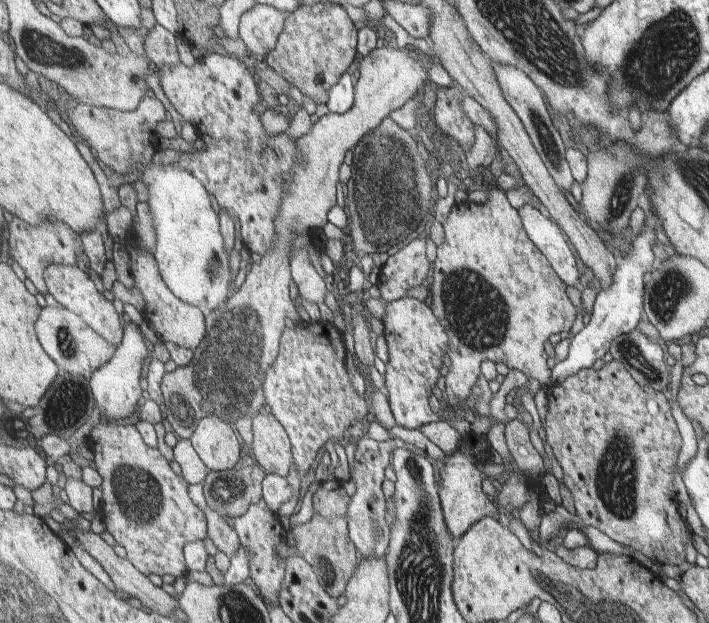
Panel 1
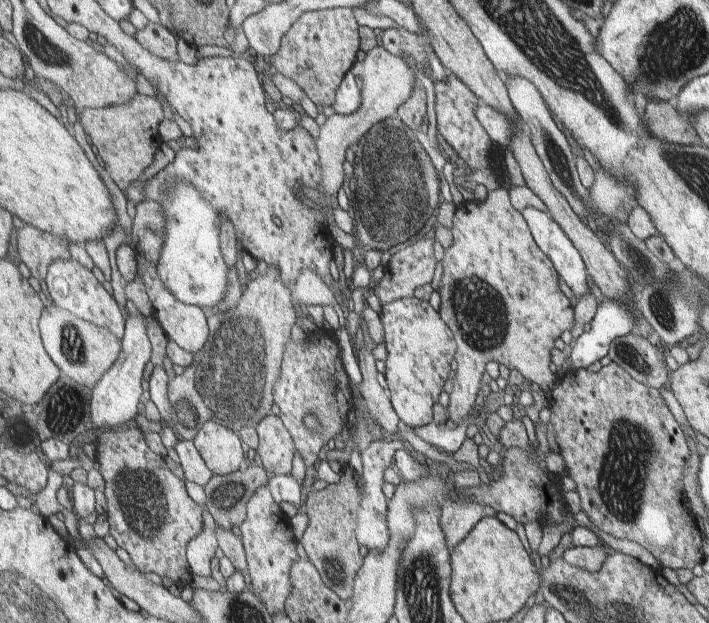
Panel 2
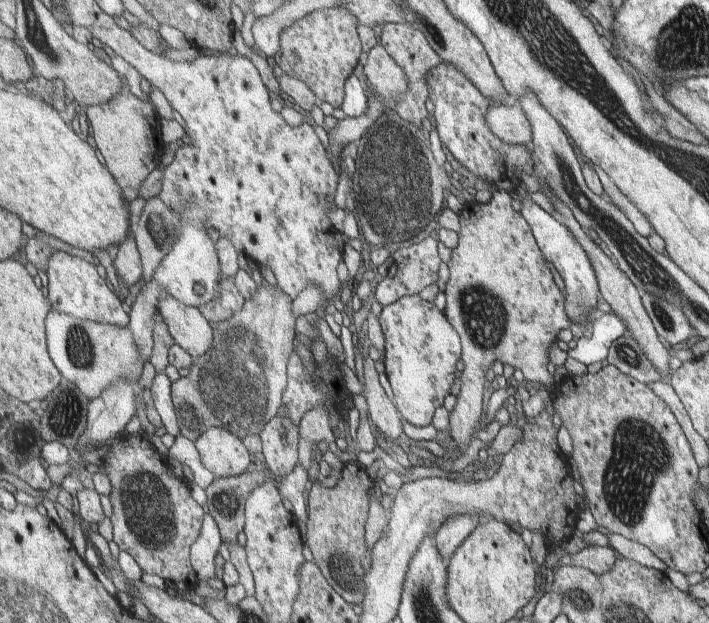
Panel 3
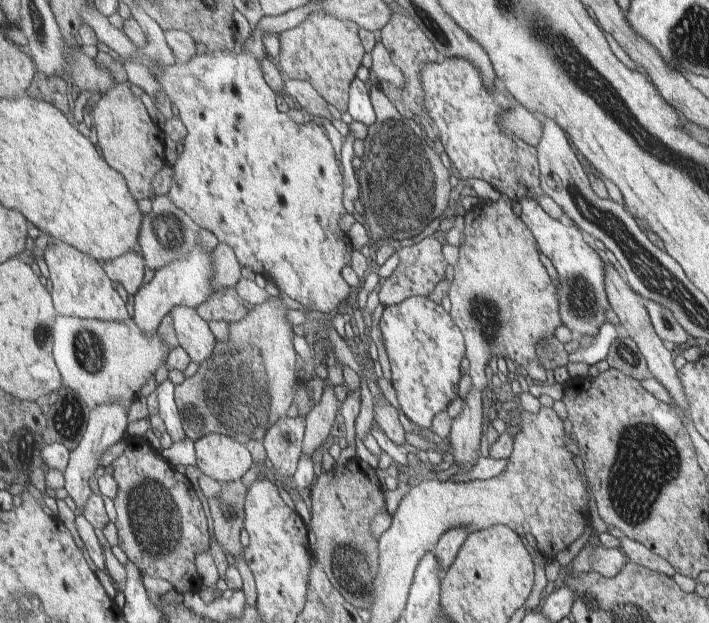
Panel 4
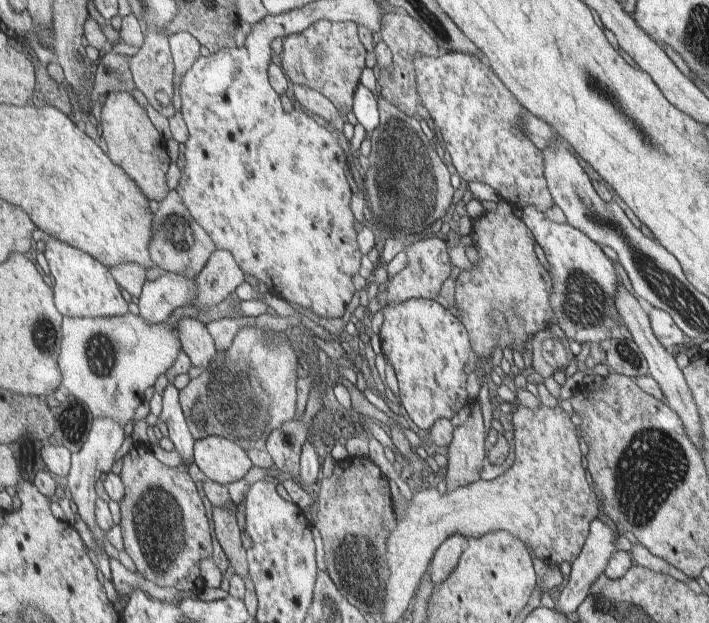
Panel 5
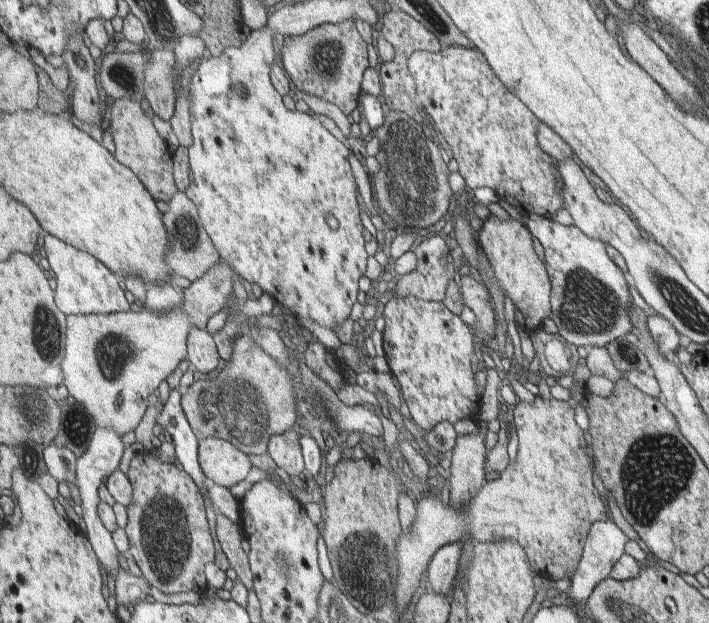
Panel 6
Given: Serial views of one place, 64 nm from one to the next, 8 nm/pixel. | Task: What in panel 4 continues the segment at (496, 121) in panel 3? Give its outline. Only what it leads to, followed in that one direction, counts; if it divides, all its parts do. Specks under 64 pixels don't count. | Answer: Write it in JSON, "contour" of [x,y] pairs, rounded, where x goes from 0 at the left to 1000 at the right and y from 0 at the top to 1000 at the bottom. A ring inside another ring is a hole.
{"contour":[[[735,167],[729,169],[726,177],[718,177],[712,180],[712,186],[707,186],[707,202],[709,212],[732,218],[755,238],[759,238],[766,222],[764,189]]]}

